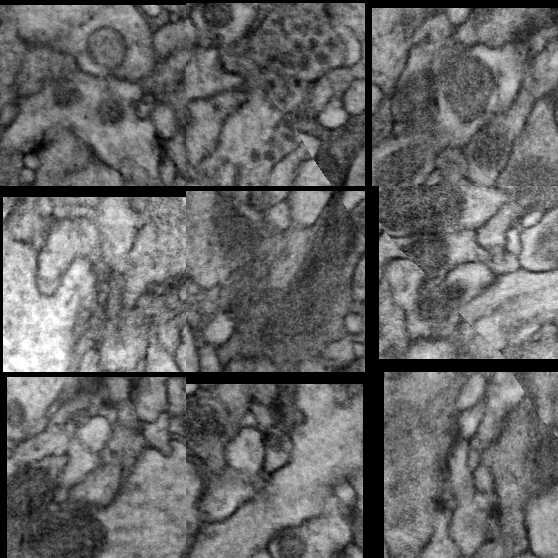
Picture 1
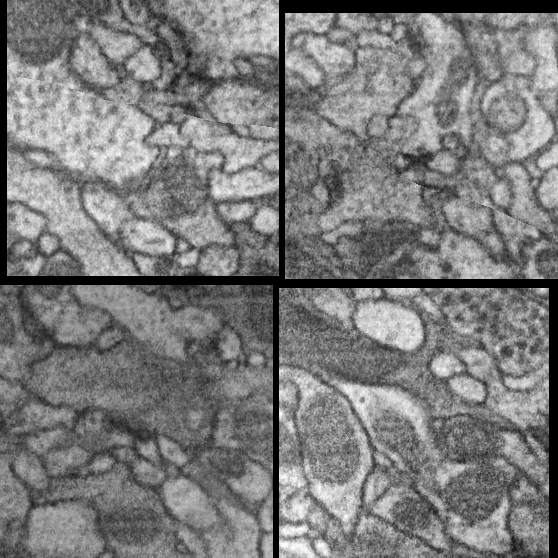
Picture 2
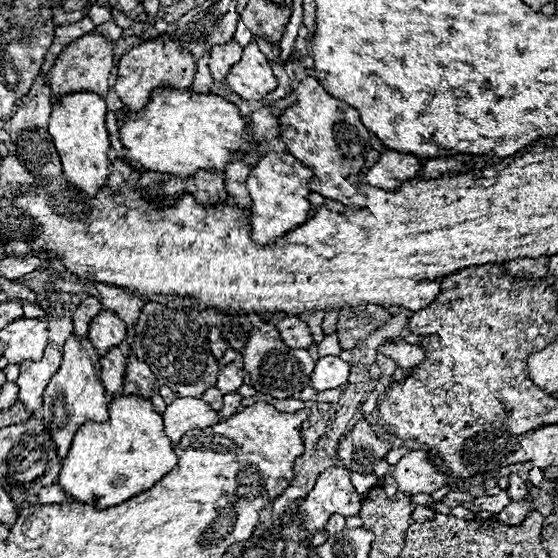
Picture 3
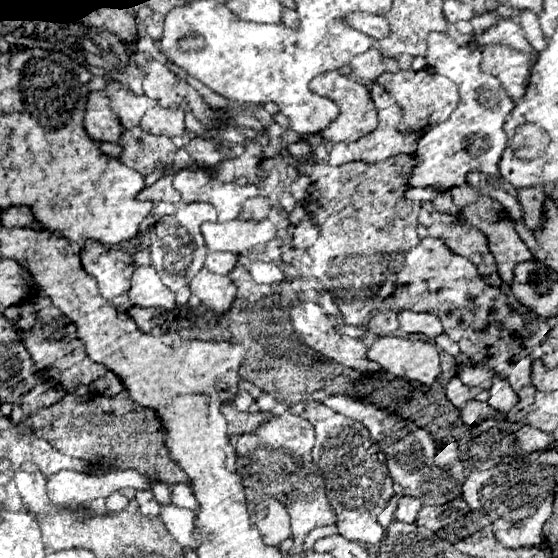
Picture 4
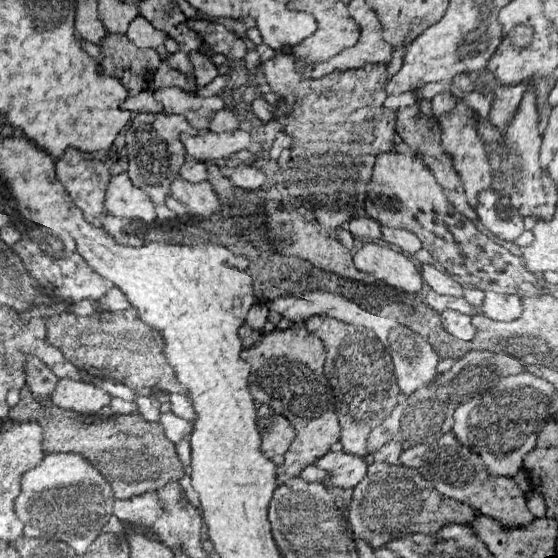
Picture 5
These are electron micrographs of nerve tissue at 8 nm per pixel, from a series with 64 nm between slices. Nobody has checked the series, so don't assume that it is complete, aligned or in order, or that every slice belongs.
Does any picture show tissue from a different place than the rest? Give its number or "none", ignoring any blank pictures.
3

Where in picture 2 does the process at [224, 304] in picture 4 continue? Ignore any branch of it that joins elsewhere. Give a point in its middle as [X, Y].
[201, 227]

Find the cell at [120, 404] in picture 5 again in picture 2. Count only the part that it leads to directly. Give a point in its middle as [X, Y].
[104, 463]

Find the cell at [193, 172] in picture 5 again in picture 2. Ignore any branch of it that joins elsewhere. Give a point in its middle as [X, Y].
[236, 211]

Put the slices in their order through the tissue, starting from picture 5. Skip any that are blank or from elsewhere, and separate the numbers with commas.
5, 4, 1, 2

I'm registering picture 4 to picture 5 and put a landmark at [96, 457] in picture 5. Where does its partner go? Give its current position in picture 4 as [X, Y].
[95, 554]

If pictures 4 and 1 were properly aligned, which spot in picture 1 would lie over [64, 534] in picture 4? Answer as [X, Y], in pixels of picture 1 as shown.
[512, 536]

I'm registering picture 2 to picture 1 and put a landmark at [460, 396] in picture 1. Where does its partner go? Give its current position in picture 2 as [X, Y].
[170, 442]

